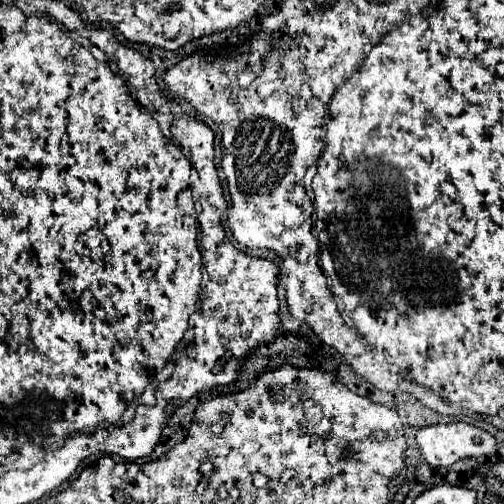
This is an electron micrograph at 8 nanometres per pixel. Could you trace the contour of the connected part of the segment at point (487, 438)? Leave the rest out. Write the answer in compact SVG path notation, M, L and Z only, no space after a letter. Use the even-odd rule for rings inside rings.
M446 423L422 427L416 433L422 457L430 467L450 467L456 461L496 453L496 439L468 423Z

